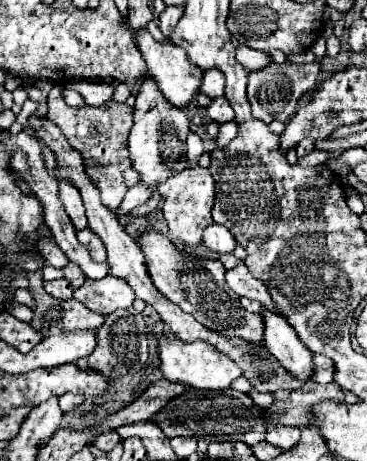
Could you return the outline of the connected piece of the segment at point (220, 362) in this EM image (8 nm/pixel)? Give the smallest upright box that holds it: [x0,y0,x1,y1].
[146,321,242,391]

